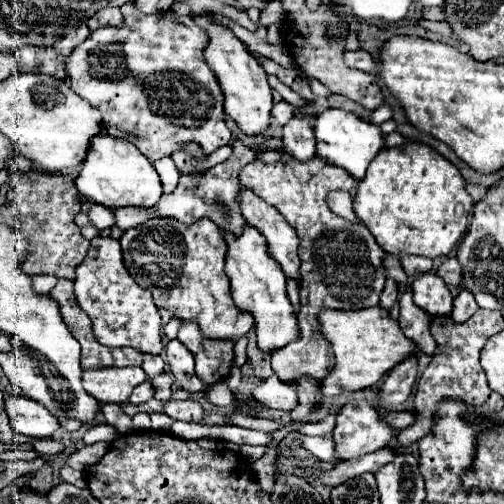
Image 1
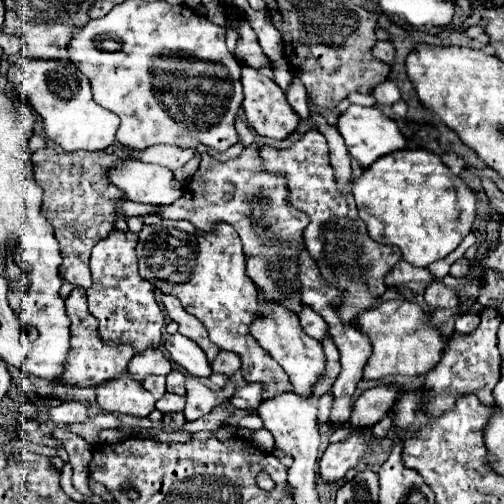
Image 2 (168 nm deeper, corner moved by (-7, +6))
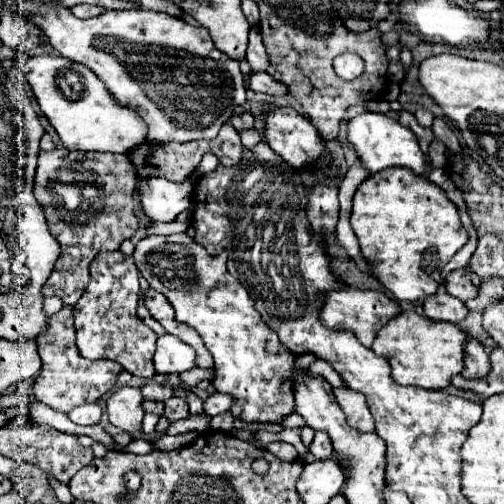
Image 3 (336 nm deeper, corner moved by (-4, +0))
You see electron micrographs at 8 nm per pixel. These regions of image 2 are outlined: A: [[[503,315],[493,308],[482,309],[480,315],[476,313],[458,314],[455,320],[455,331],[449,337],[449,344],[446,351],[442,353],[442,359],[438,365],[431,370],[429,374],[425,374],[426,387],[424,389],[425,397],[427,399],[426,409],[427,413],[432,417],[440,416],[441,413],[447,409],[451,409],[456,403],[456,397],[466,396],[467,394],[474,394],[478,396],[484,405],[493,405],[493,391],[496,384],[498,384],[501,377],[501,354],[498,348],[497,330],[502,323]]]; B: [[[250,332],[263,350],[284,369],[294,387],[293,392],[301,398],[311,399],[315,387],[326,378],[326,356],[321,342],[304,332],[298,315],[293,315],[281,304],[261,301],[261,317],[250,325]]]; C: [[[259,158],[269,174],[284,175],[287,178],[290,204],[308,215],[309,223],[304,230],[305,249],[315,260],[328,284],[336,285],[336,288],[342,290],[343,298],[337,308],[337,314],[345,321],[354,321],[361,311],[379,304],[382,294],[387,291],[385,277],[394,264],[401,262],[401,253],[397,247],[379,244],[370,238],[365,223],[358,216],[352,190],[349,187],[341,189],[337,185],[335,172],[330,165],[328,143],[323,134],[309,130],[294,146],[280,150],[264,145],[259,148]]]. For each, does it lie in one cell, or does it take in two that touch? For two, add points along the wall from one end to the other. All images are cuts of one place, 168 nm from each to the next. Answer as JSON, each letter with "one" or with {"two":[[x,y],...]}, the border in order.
{"A":{"two":[[479,315],[480,320],[474,331],[469,333],[454,331]]},"B":"one","C":"one"}

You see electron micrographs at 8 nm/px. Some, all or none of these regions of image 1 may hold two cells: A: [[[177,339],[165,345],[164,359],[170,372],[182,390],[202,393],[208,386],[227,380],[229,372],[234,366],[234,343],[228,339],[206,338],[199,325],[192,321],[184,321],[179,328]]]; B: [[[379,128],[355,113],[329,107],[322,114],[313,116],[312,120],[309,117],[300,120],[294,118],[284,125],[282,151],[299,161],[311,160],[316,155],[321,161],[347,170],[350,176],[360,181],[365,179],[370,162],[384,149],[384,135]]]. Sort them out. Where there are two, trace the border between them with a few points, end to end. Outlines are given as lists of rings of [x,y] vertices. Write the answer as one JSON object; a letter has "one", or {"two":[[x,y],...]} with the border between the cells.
{"A":{"two":[[177,339],[193,356],[194,372],[207,386]]},"B":{"two":[[312,119],[311,127],[315,139],[316,154]]}}

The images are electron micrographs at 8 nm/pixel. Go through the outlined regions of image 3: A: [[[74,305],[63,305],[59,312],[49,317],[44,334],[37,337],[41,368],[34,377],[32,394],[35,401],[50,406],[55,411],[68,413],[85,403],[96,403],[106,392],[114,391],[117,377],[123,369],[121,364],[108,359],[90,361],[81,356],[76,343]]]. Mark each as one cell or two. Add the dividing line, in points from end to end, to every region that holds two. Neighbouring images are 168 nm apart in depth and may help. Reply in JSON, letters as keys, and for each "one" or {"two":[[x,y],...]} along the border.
{"A":"one"}

